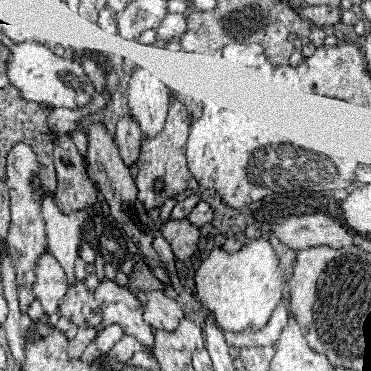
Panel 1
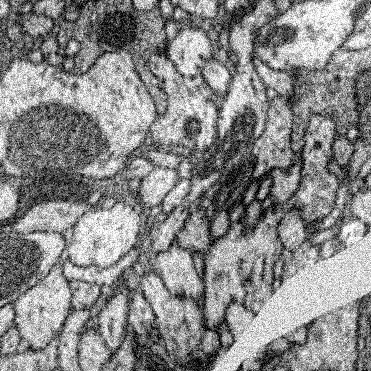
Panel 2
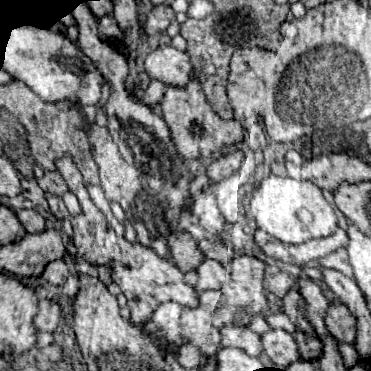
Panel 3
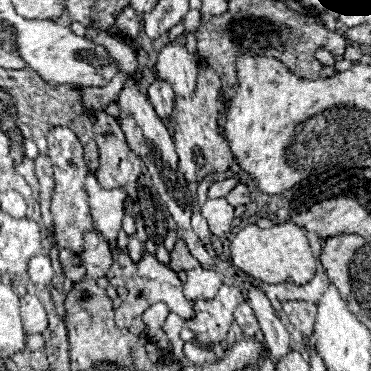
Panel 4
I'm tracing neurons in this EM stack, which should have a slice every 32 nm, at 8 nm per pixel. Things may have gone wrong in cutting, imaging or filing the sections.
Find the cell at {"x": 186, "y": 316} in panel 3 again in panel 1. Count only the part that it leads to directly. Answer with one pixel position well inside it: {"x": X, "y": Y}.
{"x": 171, "y": 352}

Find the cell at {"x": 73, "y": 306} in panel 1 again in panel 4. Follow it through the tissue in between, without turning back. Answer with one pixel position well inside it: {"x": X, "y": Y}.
{"x": 148, "y": 282}

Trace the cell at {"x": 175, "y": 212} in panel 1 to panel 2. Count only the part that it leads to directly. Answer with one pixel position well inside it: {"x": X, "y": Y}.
{"x": 160, "y": 159}

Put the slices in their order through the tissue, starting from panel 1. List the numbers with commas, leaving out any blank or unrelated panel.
1, 4, 2, 3

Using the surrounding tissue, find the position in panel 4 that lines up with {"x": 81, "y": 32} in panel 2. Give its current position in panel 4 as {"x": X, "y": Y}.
{"x": 311, "y": 40}

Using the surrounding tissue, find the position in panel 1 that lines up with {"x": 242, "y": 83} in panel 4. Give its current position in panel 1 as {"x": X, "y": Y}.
{"x": 204, "y": 109}

